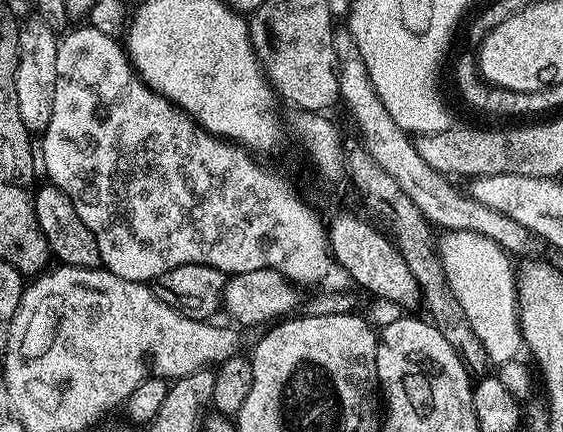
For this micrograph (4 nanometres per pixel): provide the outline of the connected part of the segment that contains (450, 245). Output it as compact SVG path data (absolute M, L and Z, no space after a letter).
M447 231L442 235L443 239L437 240L436 252L442 261L444 277L448 277L448 285L452 293L460 300L460 306L464 308L464 314L476 337L484 345L484 351L488 353L491 364L497 365L504 361L512 361L523 354L524 344L522 342L522 327L518 324L518 290L516 288L516 271L510 267L511 256L503 251L496 241L480 233L472 231Z

